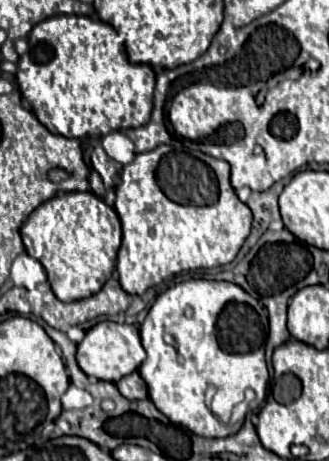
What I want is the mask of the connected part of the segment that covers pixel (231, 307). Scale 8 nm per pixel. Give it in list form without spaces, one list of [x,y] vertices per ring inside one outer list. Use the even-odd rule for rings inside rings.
[[[197,279],[168,288],[156,298],[144,322],[135,325],[148,354],[138,372],[148,386],[148,396],[154,406],[170,422],[180,424],[204,438],[226,438],[238,432],[248,412],[244,400],[232,408],[230,422],[224,424],[212,414],[214,395],[208,396],[206,406],[204,394],[210,384],[228,386],[240,380],[240,388],[252,388],[256,392],[252,408],[264,402],[270,378],[264,350],[268,336],[266,325],[266,308],[234,282]],[[178,356],[182,356],[182,364],[178,362]]]

